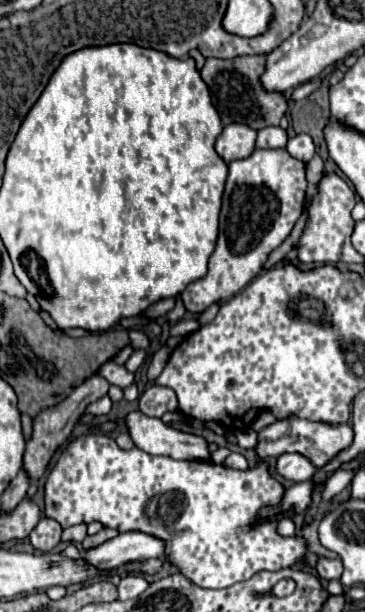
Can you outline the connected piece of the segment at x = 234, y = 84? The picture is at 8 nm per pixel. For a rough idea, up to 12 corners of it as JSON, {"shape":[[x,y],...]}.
{"shape":[[264,55],[206,59],[222,125],[280,125],[284,93],[260,85]]}

